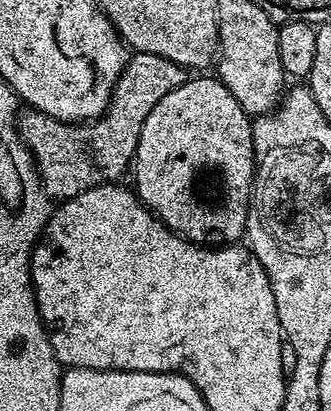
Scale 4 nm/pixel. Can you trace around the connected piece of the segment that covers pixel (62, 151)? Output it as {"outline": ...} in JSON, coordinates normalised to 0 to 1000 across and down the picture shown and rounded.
{"outline":[[[408,127],[384,146],[375,173],[344,214],[344,229],[332,234],[332,258],[317,275],[284,287],[269,299],[202,299],[172,294],[145,280],[133,280],[118,265],[69,263],[48,285],[54,328],[76,348],[91,375],[103,382],[103,397],[115,404],[115,433],[127,438],[127,455],[157,484],[196,484],[227,479],[254,465],[266,465],[293,450],[326,450],[384,428],[396,409],[405,370],[423,348],[423,319],[435,290],[447,290],[447,270],[508,231],[508,221],[532,221],[568,192],[565,170],[550,161],[520,153],[520,144],[495,144],[495,134],[459,134],[456,129]]]}

